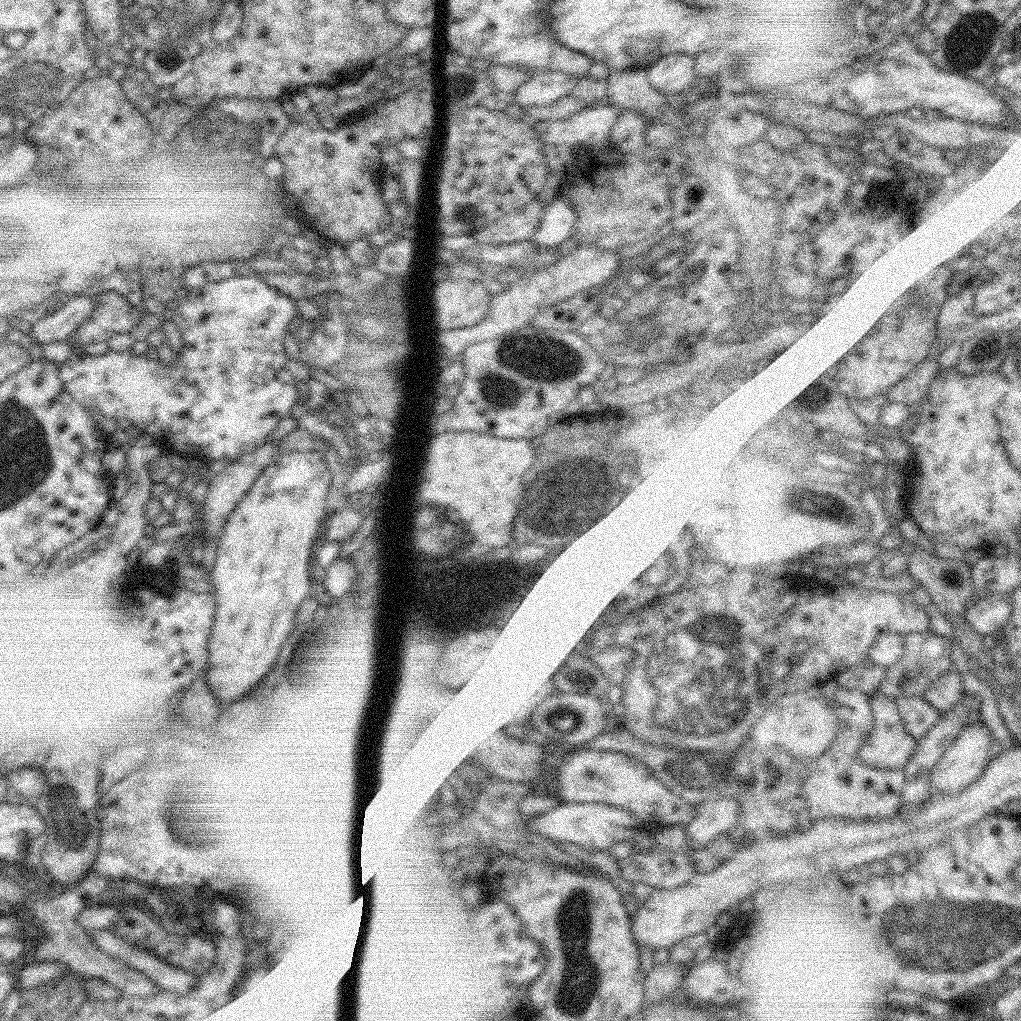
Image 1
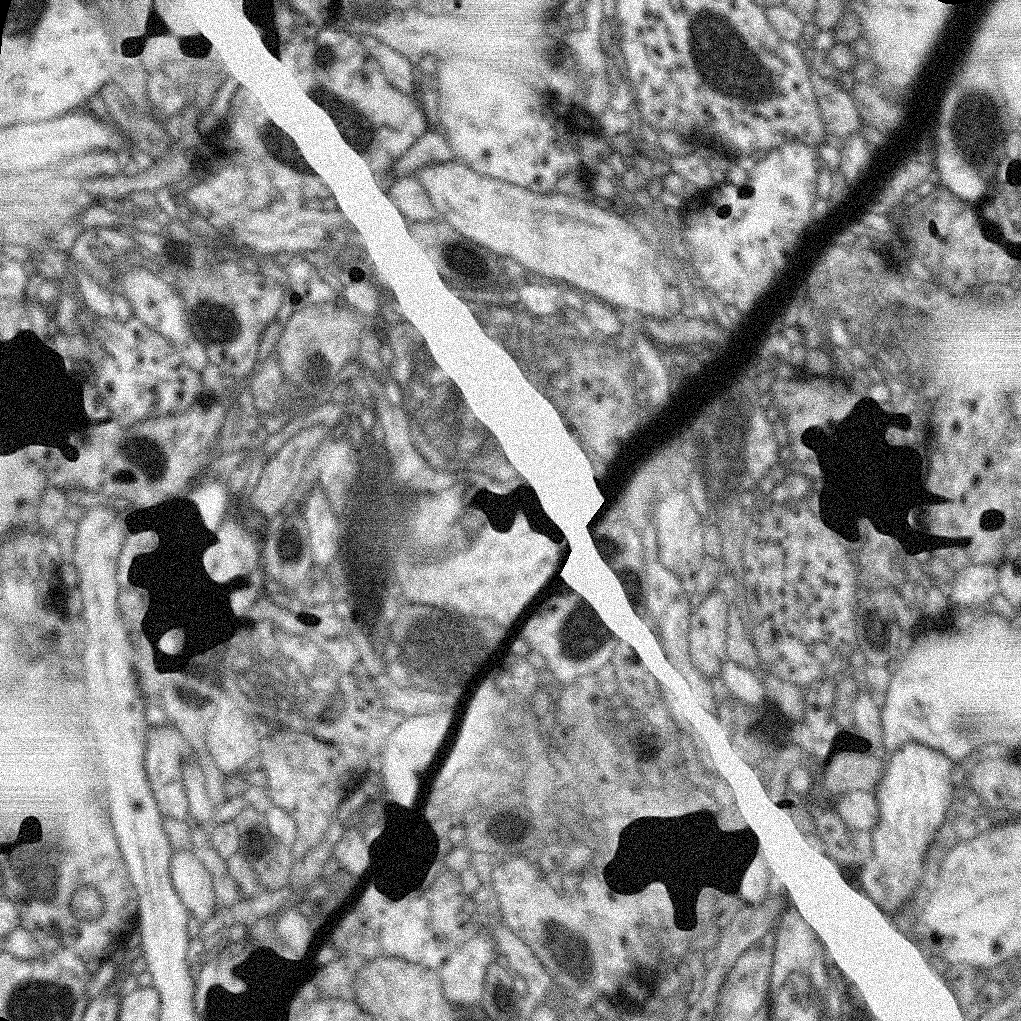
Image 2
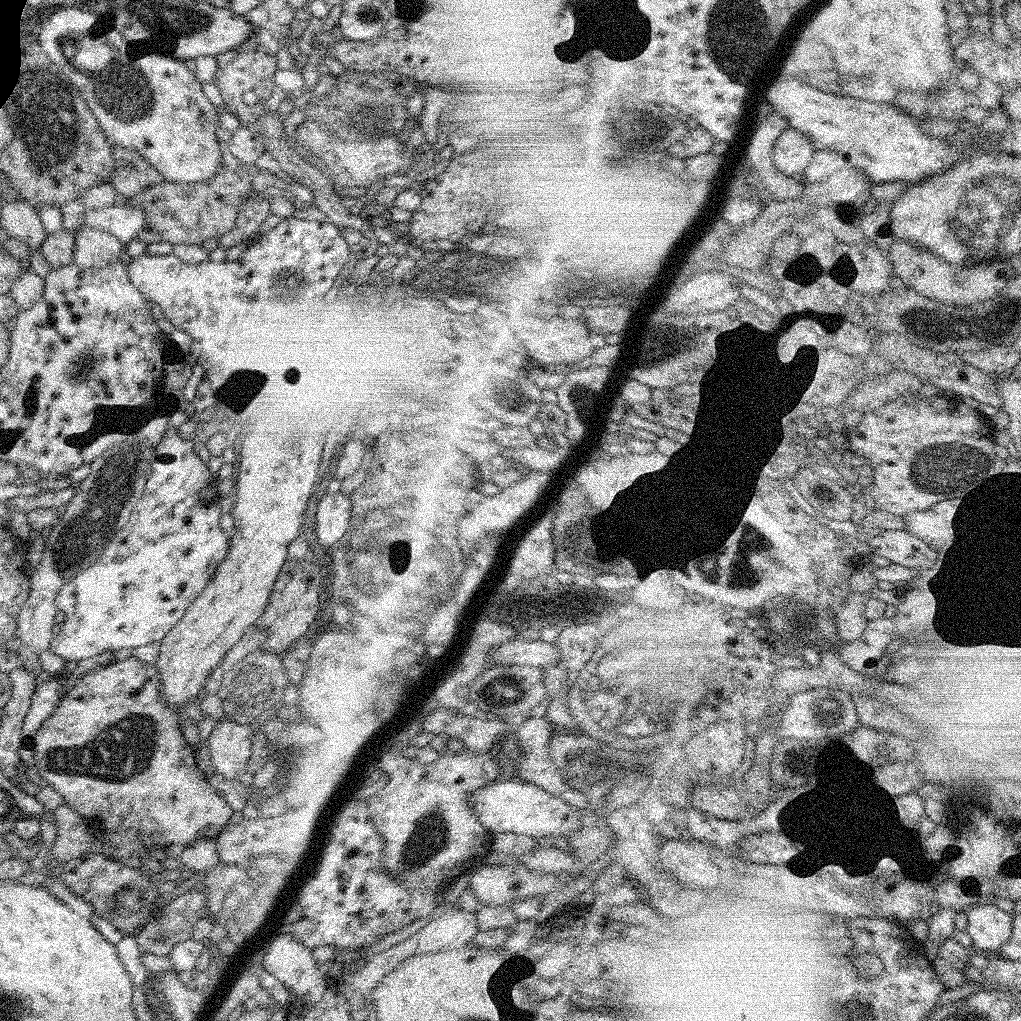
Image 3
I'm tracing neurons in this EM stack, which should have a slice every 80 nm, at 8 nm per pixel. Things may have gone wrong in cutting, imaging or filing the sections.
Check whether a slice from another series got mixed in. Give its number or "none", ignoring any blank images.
none

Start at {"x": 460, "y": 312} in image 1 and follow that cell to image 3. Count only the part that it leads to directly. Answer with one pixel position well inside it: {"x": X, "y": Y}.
{"x": 554, "y": 340}

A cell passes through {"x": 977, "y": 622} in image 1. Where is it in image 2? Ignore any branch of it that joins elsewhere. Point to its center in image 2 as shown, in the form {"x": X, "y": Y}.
{"x": 296, "y": 930}

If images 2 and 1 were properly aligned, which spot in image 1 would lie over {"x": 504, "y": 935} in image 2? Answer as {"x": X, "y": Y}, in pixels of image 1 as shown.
{"x": 930, "y": 365}

